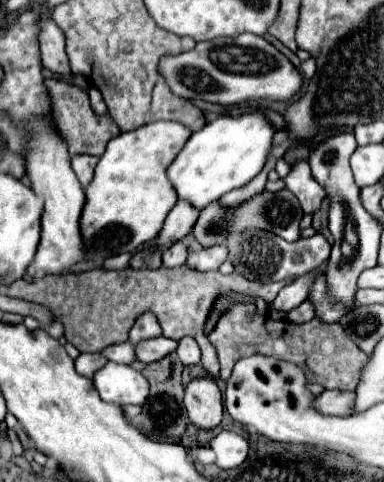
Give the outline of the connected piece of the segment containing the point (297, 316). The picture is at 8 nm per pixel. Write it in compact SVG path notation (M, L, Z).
M306 300L302 306L288 312L288 320L292 320L292 322L308 322L312 318L314 318L314 306L310 300Z

